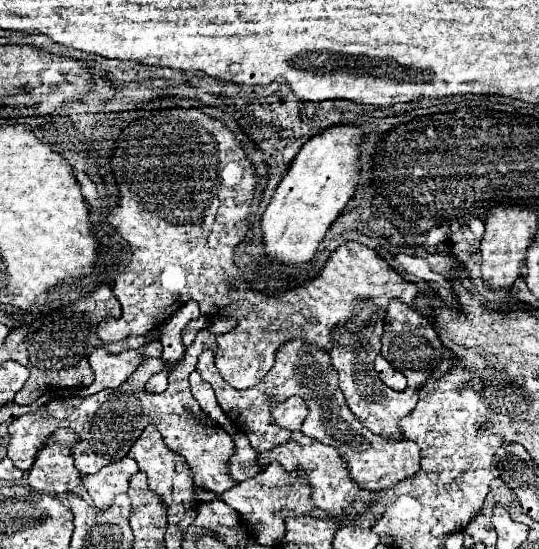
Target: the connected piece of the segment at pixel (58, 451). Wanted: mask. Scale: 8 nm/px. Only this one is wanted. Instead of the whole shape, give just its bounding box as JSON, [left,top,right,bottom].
[28,430,92,504]

